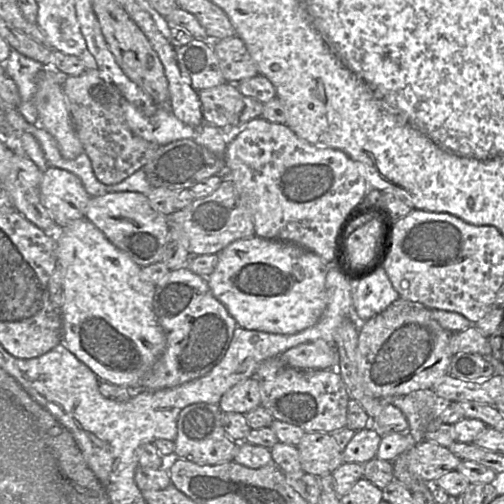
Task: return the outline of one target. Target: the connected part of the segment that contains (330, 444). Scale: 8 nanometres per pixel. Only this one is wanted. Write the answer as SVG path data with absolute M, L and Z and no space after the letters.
M306 432L297 445L303 472L321 477L338 468L343 455L331 433Z

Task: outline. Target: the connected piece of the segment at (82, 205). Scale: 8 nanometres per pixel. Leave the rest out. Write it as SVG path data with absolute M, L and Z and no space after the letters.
M49 166L41 178L40 198L54 223L63 227L85 217L91 196L78 176Z

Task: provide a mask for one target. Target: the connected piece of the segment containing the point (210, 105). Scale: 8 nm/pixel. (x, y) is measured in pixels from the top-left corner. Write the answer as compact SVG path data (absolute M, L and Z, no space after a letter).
M225 82L199 92L204 122L227 129L241 110L241 94L236 84Z

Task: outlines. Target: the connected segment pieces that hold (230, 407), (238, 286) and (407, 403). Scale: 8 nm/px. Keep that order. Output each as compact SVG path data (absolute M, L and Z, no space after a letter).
M255 377L236 384L225 392L219 403L223 413L246 414L261 406L260 386Z
M254 235L232 242L217 255L217 266L205 278L214 297L225 306L239 327L276 334L294 334L313 326L324 313L327 307L326 274L330 264L312 251L293 243Z
M420 389L406 395L399 395L384 402L398 407L408 420L408 431L415 444L424 440L426 425L430 418L438 417L442 402L433 389Z

